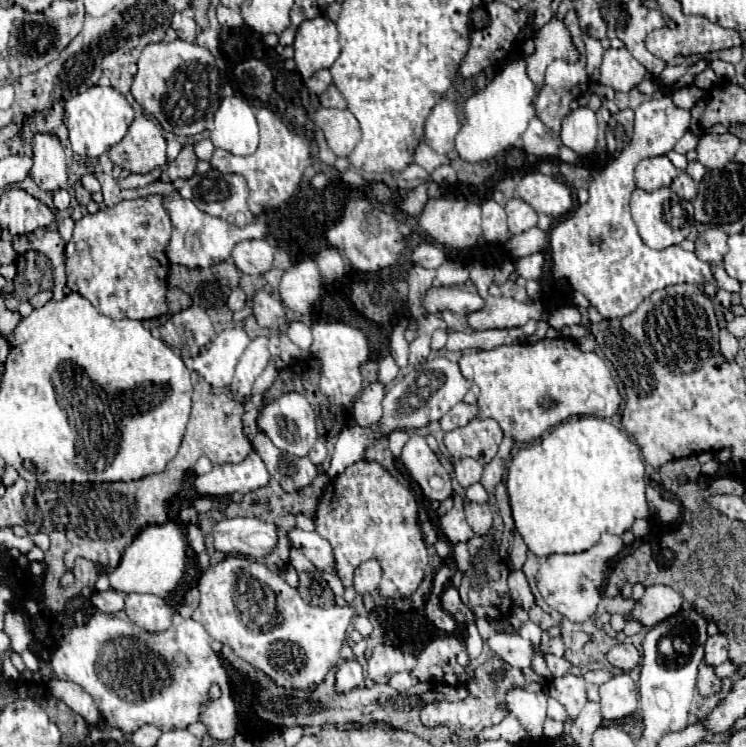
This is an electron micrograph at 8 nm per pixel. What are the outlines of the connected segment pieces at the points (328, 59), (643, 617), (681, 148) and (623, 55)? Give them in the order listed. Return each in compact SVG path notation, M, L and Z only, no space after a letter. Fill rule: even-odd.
M325 18L305 20L297 28L295 36L295 64L305 80L309 80L317 70L331 68L339 56L339 36L335 24Z
M649 586L643 594L643 598L635 606L635 618L647 626L653 628L655 624L667 620L669 616L677 614L685 606L685 600L679 592L675 592L669 586Z
M687 132L677 144L675 144L675 150L679 152L679 154L687 154L689 150L695 150L695 146L697 146L697 136L693 136L691 132Z
M607 48L601 64L599 82L611 86L615 92L629 92L641 80L647 78L647 70L625 48Z

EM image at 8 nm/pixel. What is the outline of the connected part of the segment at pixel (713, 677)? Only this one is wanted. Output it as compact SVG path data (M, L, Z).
M701 664L699 668L699 676L697 676L697 688L699 688L699 694L709 698L713 694L717 694L721 690L721 678L713 672L713 668L709 664Z

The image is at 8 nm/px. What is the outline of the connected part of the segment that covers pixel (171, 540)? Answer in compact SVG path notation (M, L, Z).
M167 522L167 524L145 528L131 542L131 546L125 548L119 566L113 572L109 572L111 588L125 594L137 592L137 594L155 594L155 596L165 598L169 592L175 590L175 586L179 584L183 576L185 548L187 548L185 536L177 524Z

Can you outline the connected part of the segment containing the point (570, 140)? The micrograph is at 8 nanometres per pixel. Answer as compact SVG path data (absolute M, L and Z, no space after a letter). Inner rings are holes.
M575 108L561 124L561 142L581 156L593 152L597 142L597 118L591 108Z

